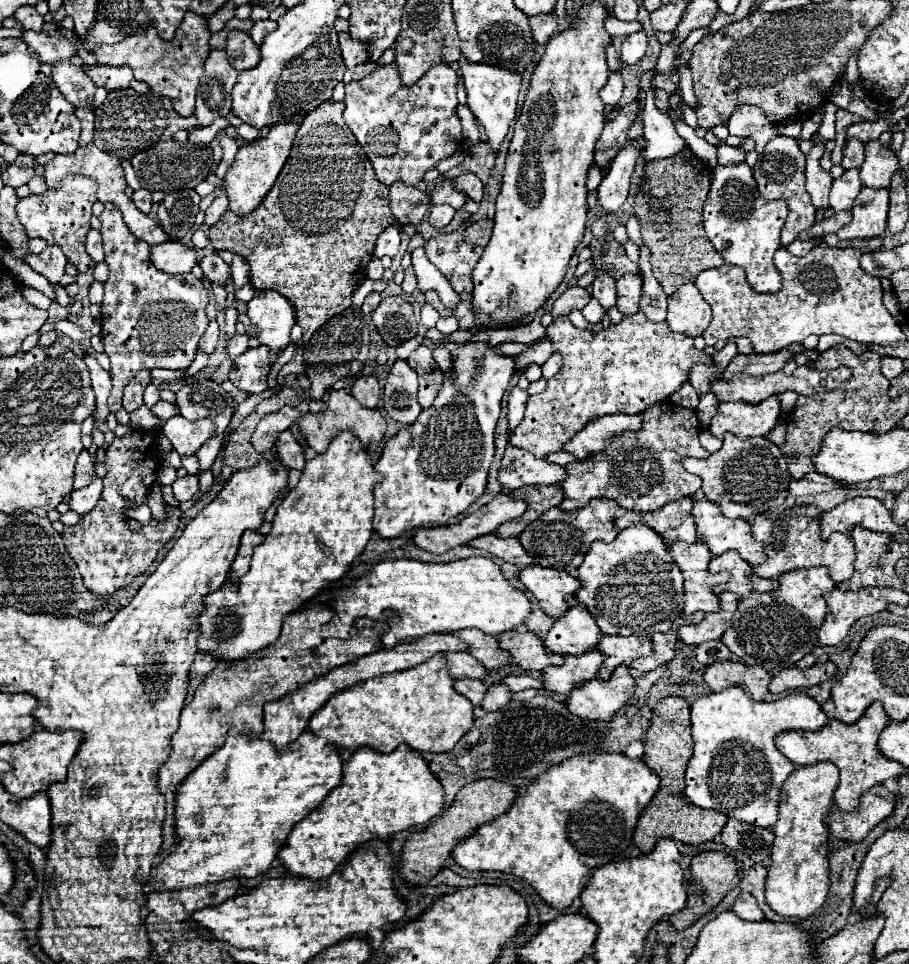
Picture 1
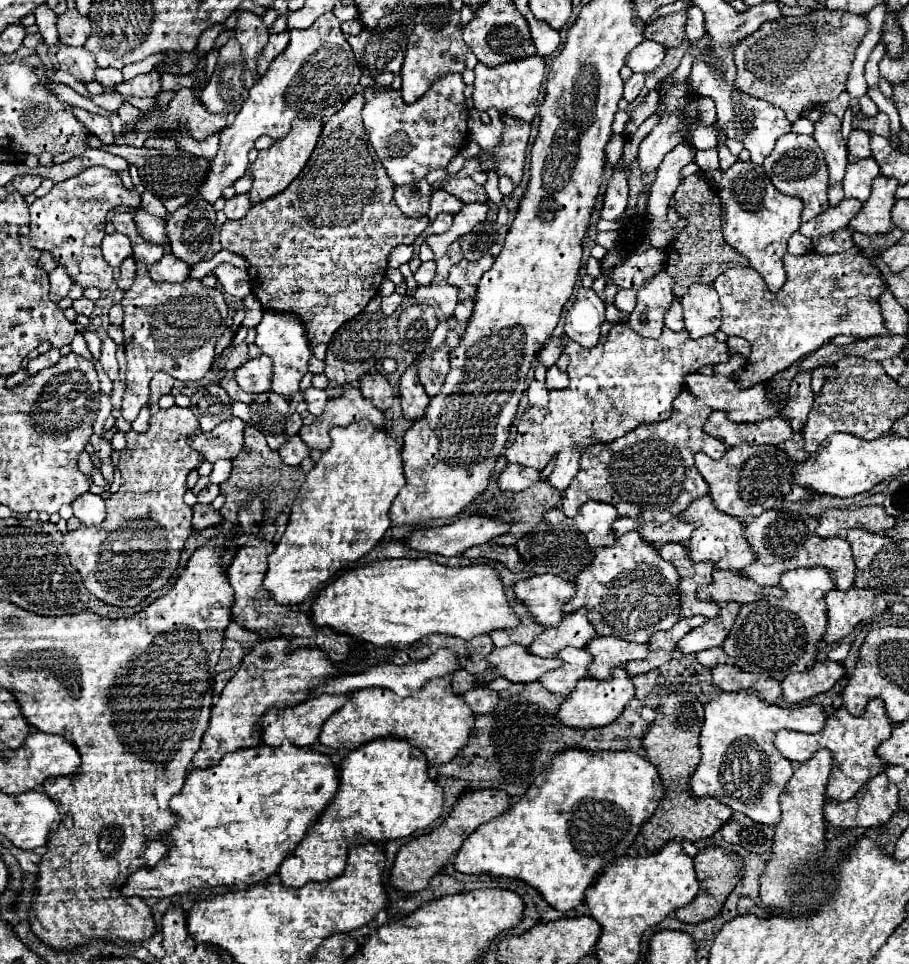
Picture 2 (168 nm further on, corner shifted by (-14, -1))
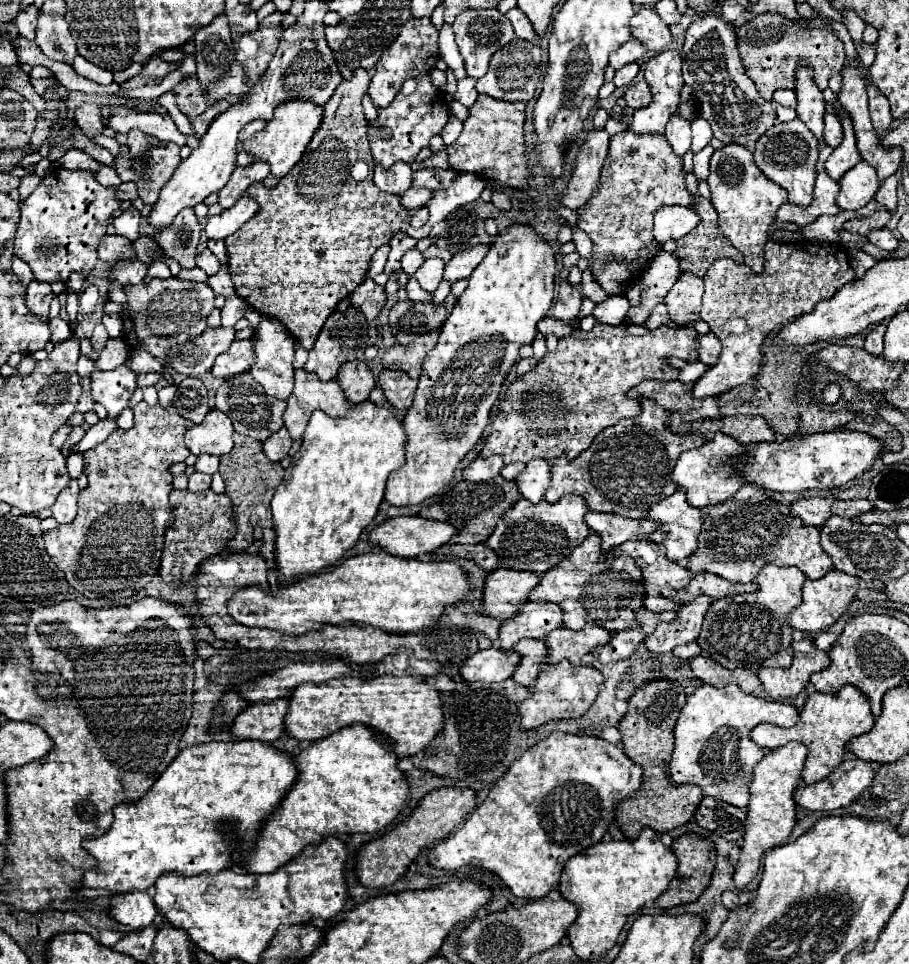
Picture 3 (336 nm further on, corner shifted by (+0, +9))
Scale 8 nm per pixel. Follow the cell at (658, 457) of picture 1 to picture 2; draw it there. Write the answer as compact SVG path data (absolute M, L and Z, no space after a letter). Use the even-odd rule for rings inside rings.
M683 390L673 402L669 420L641 424L607 446L585 448L579 474L563 494L561 510L567 516L575 516L581 504L595 500L615 506L623 518L661 524L677 518L693 500L707 494L707 482L697 472L693 456L705 452L707 456L721 458L727 452L721 440L703 432L703 424L711 412L699 398Z

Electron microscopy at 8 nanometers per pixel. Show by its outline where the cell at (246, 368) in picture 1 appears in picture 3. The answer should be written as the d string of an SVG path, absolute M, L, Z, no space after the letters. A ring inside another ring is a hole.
M235 340L227 352L217 356L211 372L213 376L221 376L221 378L239 376L249 370L249 360L253 360L249 340Z

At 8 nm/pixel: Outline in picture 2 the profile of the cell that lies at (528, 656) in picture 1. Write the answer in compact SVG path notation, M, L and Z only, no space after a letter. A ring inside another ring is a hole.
M511 644L505 648L495 648L489 654L489 662L493 666L493 674L501 676L513 684L535 682L541 674L549 670L557 670L563 666L559 658L541 658L531 656L523 646Z

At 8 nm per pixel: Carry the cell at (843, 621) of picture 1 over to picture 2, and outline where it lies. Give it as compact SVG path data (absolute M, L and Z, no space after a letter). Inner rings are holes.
M849 588L847 592L831 590L825 594L827 604L827 630L823 640L827 644L851 634L851 630L867 618L873 618L887 610L887 600L883 594L871 588Z

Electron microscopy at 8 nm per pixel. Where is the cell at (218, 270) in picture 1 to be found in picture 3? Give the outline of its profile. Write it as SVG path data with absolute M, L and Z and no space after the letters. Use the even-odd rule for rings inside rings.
M207 248L207 250L203 250L203 252L199 252L197 254L197 266L203 270L203 272L207 272L207 276L213 276L213 274L217 274L217 270L219 270L219 260L217 260L217 256Z

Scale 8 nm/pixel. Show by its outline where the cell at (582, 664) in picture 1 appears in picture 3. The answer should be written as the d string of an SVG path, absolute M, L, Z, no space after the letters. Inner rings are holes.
M519 640L517 648L513 650L521 654L521 664L517 666L513 678L523 686L533 688L539 674L549 666L545 662L547 652L549 652L547 644L543 640Z

